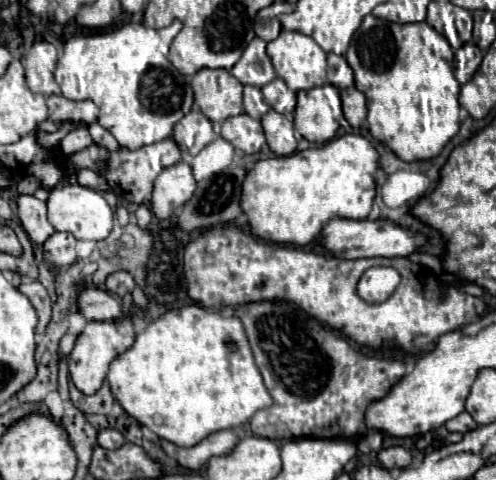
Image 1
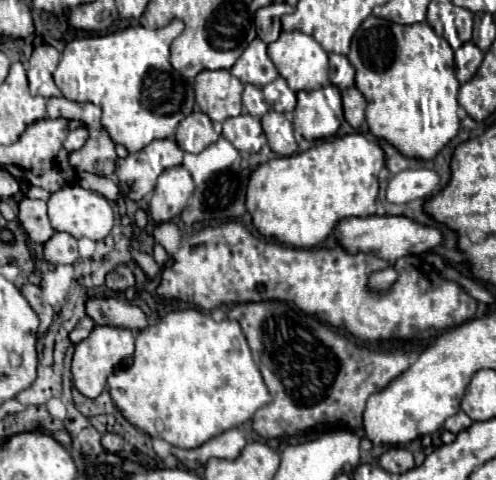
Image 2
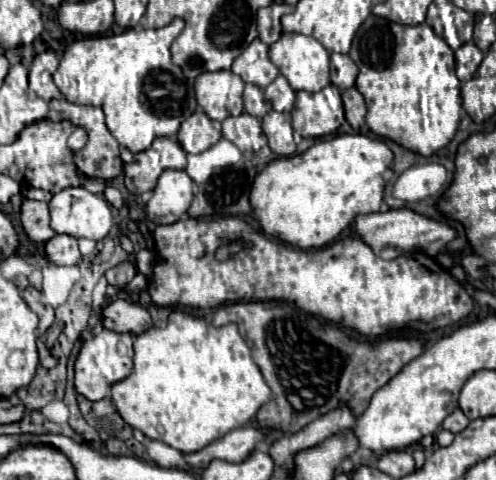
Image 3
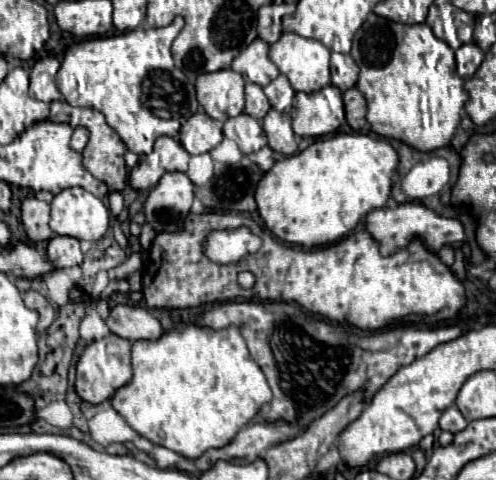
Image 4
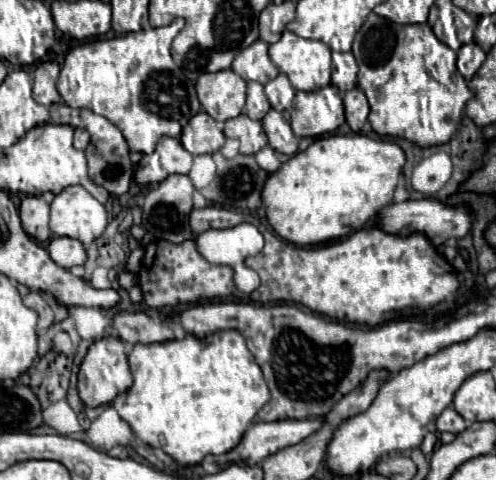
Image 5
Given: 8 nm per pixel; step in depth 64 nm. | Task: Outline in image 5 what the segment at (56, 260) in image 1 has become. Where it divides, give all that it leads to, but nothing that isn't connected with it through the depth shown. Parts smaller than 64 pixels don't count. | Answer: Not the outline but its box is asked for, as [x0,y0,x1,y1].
[48,238,86,268]

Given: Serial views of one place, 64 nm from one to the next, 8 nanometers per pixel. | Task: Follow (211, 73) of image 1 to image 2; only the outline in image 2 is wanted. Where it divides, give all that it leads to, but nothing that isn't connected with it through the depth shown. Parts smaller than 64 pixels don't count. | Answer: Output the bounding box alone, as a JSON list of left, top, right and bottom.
[194,70,244,122]

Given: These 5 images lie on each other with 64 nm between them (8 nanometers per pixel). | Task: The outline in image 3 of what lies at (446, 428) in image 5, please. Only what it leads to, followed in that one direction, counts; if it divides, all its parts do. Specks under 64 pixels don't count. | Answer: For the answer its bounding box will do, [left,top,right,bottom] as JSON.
[442,408,470,434]

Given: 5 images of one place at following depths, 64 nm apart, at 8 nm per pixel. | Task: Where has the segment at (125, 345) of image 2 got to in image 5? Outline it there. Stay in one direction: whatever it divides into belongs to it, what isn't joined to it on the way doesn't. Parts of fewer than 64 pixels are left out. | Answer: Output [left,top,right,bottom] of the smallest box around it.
[78,338,132,408]

